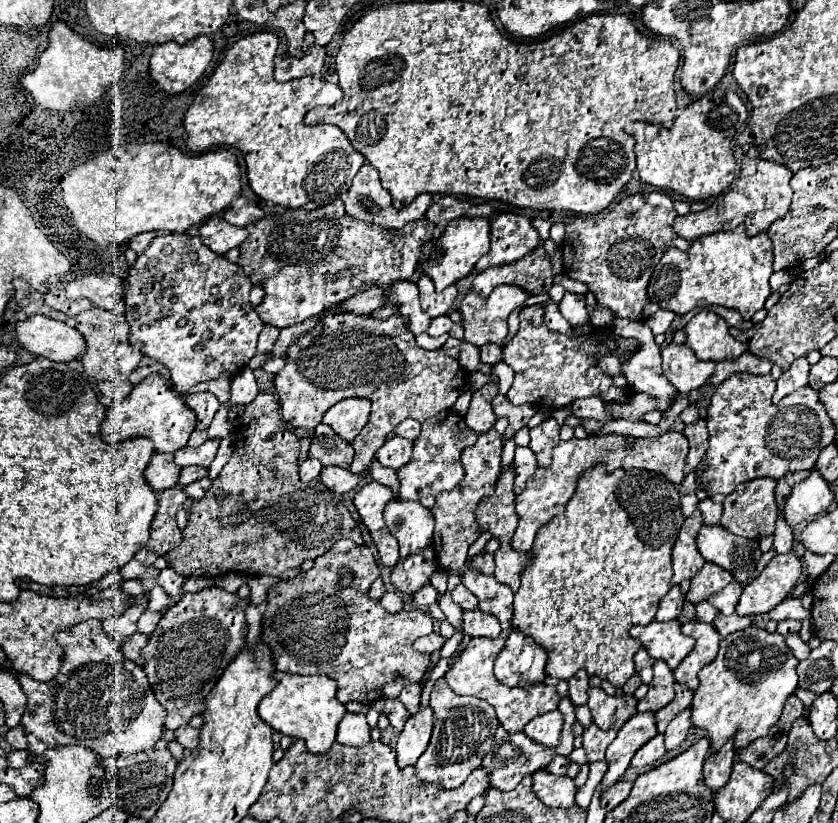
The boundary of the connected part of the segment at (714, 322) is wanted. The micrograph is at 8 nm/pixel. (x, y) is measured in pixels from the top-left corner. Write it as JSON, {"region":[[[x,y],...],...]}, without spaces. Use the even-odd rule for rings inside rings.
{"region":[[[702,311],[694,315],[686,327],[686,347],[694,351],[694,355],[702,361],[722,361],[734,359],[744,353],[748,347],[742,341],[736,341],[728,333],[728,325],[722,317],[712,311]]]}

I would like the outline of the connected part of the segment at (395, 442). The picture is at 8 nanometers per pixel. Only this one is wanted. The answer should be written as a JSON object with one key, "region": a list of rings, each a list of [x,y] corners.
{"region":[[[390,437],[378,451],[376,459],[380,465],[390,467],[390,469],[400,469],[404,467],[412,457],[412,441],[404,437]]]}

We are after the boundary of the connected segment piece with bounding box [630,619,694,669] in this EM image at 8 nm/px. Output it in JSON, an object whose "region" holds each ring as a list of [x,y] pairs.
{"region":[[[676,619],[666,623],[652,621],[648,625],[634,625],[630,635],[640,639],[652,659],[664,659],[670,669],[676,669],[694,647],[694,639],[682,635]]]}

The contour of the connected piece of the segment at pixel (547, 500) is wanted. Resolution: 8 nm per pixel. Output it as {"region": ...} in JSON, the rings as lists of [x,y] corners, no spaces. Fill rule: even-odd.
{"region":[[[668,431],[658,439],[636,439],[636,437],[610,433],[610,435],[588,435],[584,439],[574,437],[568,441],[560,441],[554,449],[552,465],[538,469],[536,475],[528,481],[528,487],[516,499],[516,513],[520,517],[520,523],[514,533],[512,547],[532,549],[538,527],[552,521],[556,515],[564,513],[564,507],[576,489],[580,475],[586,473],[596,463],[606,463],[608,471],[632,469],[632,467],[654,471],[664,475],[674,485],[680,485],[684,479],[686,455],[688,455],[688,439],[676,431]],[[626,439],[628,439],[628,445],[626,445]]]}

